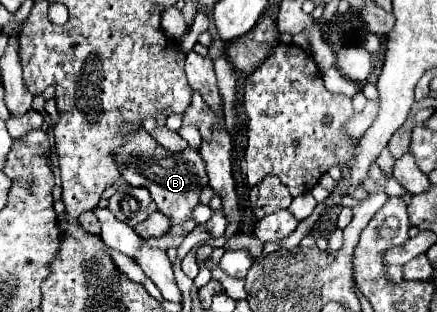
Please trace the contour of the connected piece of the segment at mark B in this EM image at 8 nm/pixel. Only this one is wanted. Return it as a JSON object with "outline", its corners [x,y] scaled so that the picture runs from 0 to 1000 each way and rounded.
{"outline":[[[323,404],[286,423],[286,455],[263,487],[259,513],[268,538],[277,538],[277,564],[286,583],[295,583],[300,596],[327,596],[346,615],[359,667],[378,692],[387,692],[391,718],[414,718],[437,699],[437,673],[455,654],[455,615],[474,590],[474,551],[451,481],[423,474],[410,494],[378,487],[378,474],[368,474]]]}

